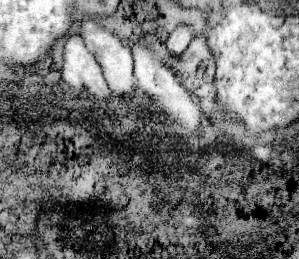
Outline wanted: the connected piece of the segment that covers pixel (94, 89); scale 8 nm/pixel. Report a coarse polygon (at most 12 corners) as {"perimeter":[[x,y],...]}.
{"perimeter":[[82,38],[64,46],[62,80],[104,102],[110,90]]}

